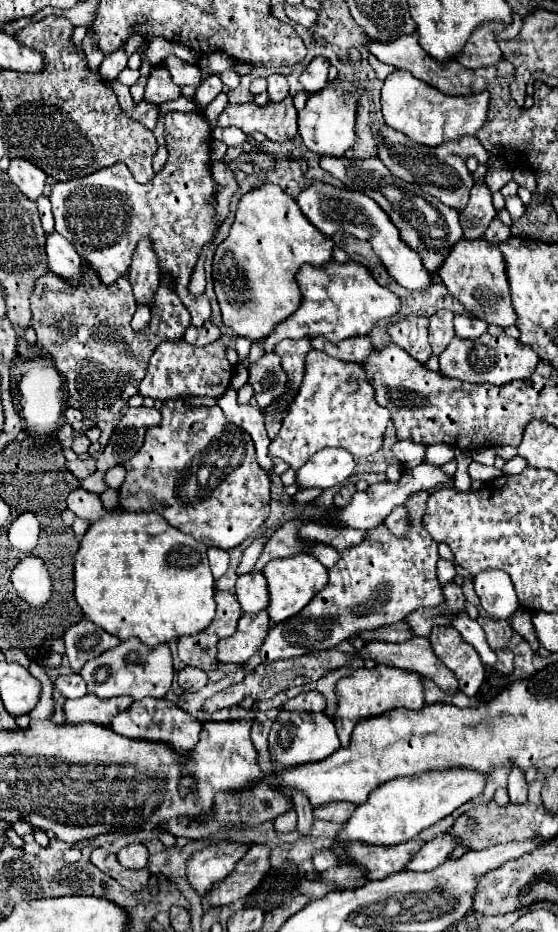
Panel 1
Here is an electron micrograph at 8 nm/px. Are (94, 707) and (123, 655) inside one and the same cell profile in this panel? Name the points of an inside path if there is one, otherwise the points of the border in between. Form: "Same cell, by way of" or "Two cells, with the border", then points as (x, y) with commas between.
Two cells, with the border (88, 694), (96, 695), (101, 699), (110, 699), (111, 697), (126, 695), (132, 697), (134, 701)

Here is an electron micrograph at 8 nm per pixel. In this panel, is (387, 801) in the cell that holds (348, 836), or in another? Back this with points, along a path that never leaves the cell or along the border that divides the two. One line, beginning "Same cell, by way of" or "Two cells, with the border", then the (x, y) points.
Same cell, by way of (360, 827)

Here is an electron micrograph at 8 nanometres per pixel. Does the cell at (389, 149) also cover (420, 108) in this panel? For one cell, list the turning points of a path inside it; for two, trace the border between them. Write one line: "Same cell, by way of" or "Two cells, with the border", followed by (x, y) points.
Two cells, with the border (386, 126), (392, 127), (395, 131), (405, 133), (415, 143), (420, 143), (427, 147), (440, 147), (443, 143), (458, 141), (466, 136), (476, 136)

